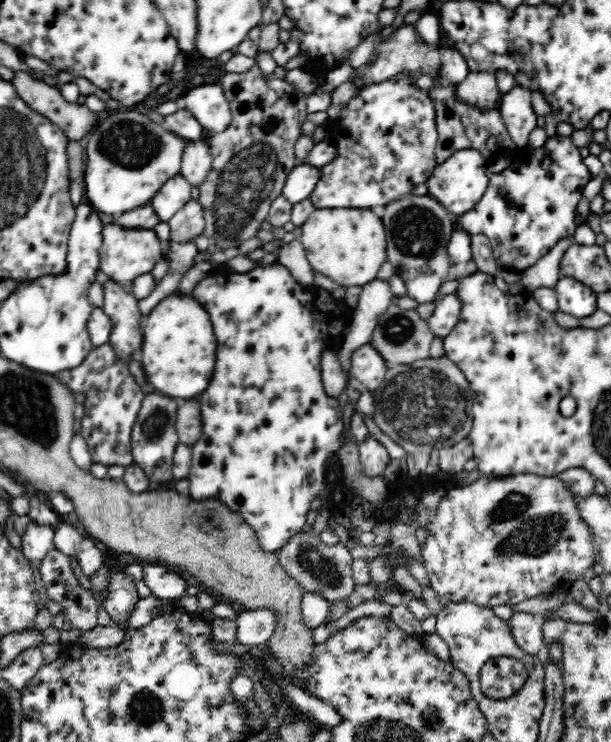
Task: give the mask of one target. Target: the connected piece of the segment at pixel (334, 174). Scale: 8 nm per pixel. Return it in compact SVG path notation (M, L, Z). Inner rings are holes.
M400 73L381 83L360 88L360 94L350 100L337 120L330 120L329 139L336 147L336 158L321 168L321 177L311 194L317 209L372 208L385 206L422 184L432 176L437 166L436 145L439 134L436 128L434 102L427 90L418 90L407 84L409 73Z

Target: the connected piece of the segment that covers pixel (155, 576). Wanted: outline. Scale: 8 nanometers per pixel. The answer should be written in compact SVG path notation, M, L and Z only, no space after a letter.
M144 565L143 572L142 581L148 585L151 594L159 599L168 598L176 601L186 594L186 588L190 585L178 573L171 572L163 565Z

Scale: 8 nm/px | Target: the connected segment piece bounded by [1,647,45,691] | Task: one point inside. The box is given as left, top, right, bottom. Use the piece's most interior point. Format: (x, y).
(18, 673)

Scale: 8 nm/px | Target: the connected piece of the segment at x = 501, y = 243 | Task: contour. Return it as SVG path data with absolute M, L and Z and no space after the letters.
M556 135L551 139L548 139L544 146L540 148L529 148L527 147L524 151L521 152L520 156L517 157L513 162L509 164L507 168L498 173L488 172L489 183L484 193L484 196L476 203L476 206L472 208L472 210L468 210L468 212L464 212L464 214L456 216L456 226L458 229L464 230L470 236L484 234L486 237L490 239L493 255L496 261L496 264L500 268L508 268L513 269L516 272L521 272L525 268L530 268L530 266L534 266L536 264L536 260L538 258L542 258L545 254L548 254L548 251L556 246L556 242L558 240L562 240L562 238L566 238L568 236L573 236L576 232L576 224L574 224L574 218L576 218L576 204L578 204L578 200L582 198L582 188L586 186L588 180L593 178L593 176L588 171L586 165L582 163L582 156L578 151L579 147L577 147L569 136Z

